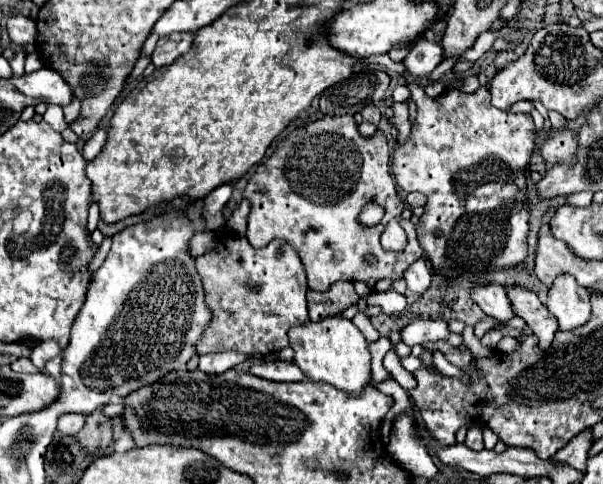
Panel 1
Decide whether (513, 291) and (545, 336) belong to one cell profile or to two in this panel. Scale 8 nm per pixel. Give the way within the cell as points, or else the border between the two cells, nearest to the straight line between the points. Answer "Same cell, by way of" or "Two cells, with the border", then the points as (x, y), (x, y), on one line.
Same cell, by way of (530, 316)

